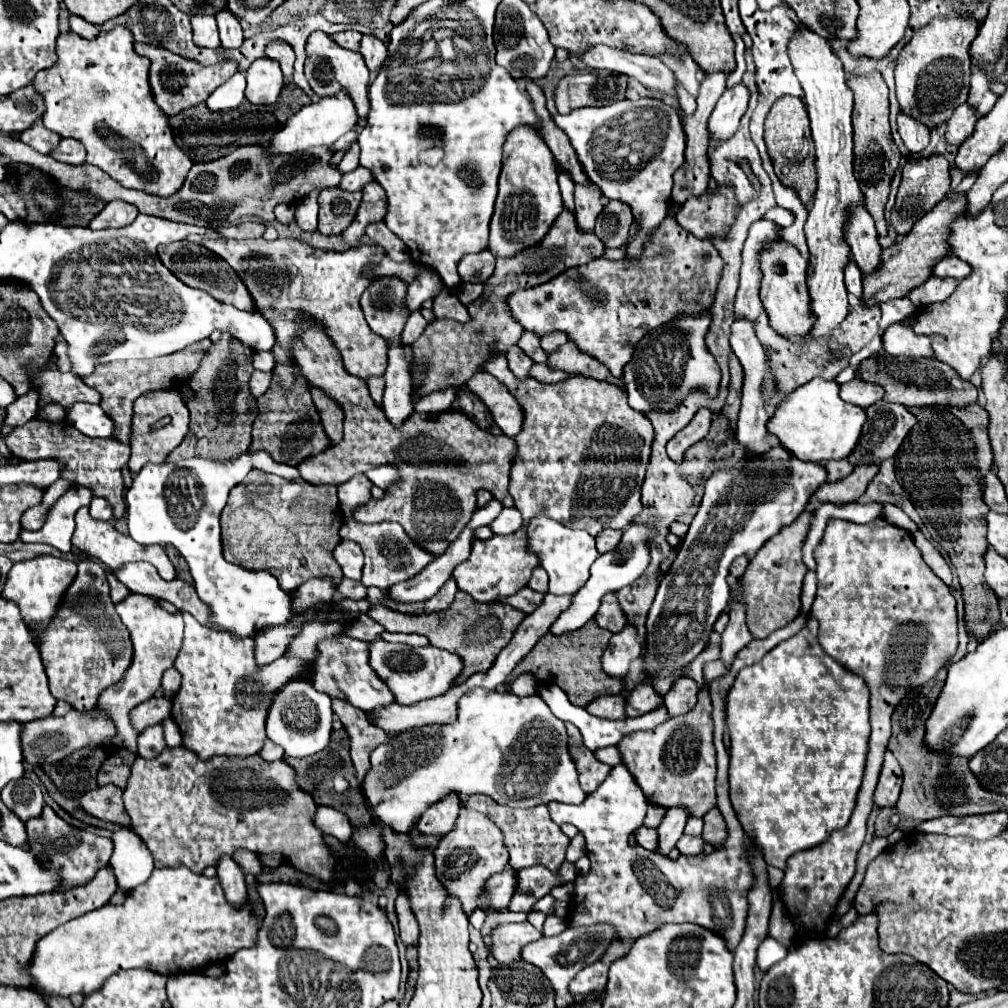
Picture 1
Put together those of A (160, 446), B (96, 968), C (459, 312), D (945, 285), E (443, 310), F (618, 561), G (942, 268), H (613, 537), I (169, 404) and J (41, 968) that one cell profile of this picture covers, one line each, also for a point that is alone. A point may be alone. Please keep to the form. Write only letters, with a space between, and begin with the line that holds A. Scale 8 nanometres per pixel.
A I
B J
C E
D
F
G
H

